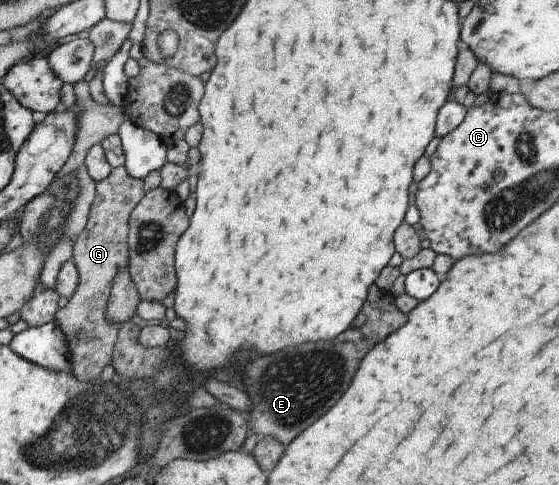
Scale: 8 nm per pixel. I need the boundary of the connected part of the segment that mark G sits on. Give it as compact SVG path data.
M124 166L111 169L111 173L102 180L93 184L95 197L89 208L89 217L86 226L74 240L71 258L77 270L77 285L63 308L58 308L53 320L64 333L69 354L71 374L79 381L91 381L98 377L102 368L111 362L111 354L117 339L117 323L110 323L105 318L105 306L113 278L124 266L127 268L129 250L127 245L128 221L131 210L144 196L143 179L131 177Z

